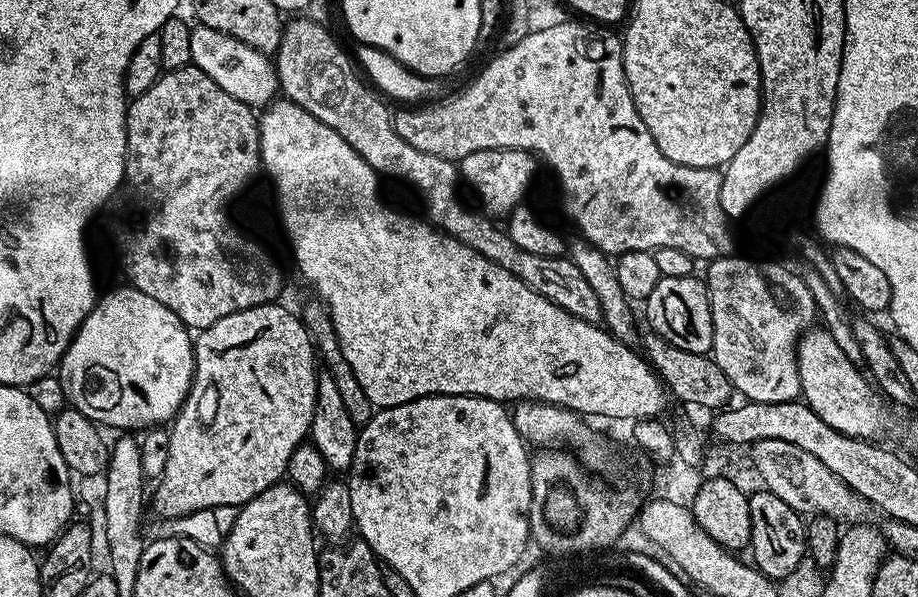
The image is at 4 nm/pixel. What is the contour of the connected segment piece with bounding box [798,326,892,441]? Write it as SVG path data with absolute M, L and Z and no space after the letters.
M824 326L815 328L805 331L798 345L803 403L808 404L814 414L826 422L826 426L860 440L875 441L876 435L886 431L892 420L885 397L873 387L869 377L842 354L841 347L834 342Z

